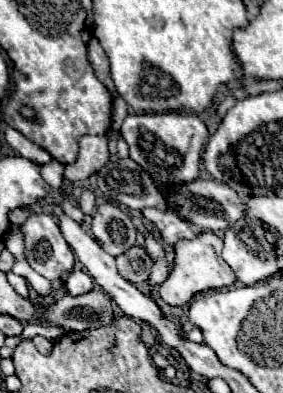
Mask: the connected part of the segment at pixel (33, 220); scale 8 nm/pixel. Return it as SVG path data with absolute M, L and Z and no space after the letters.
M32 212L24 224L18 226L20 232L24 234L24 246L26 246L26 260L32 266L32 270L36 270L40 276L48 278L50 282L62 278L66 272L70 272L74 268L74 252L68 246L68 242L60 236L58 232L58 224L54 222L52 216L48 214L36 214Z

